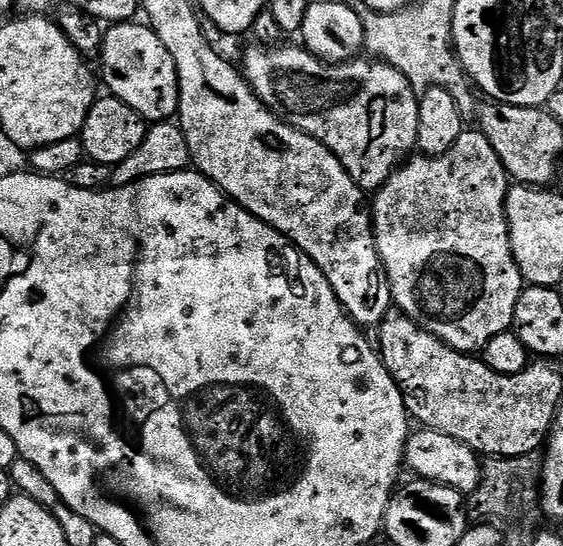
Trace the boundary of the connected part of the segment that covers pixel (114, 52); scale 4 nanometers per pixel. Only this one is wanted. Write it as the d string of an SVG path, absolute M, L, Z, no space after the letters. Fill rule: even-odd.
M137 23L115 24L104 33L99 53L99 61L101 60L100 79L101 76L105 79L105 84L109 87L106 89L112 95L117 96L127 106L131 106L131 110L138 112L147 122L172 121L177 116L177 107L181 101L179 86L177 85L177 67L171 58L171 54L167 54L167 46L163 46L163 42L159 42L159 38L154 34L148 23Z

